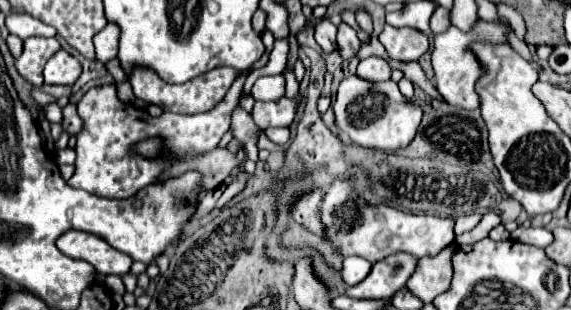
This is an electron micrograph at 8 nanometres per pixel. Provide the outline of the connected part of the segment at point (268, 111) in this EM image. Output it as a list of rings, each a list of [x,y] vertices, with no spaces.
[[[286,96],[278,102],[256,102],[252,118],[262,130],[272,126],[288,128],[296,116],[296,104],[296,100],[288,100]]]

